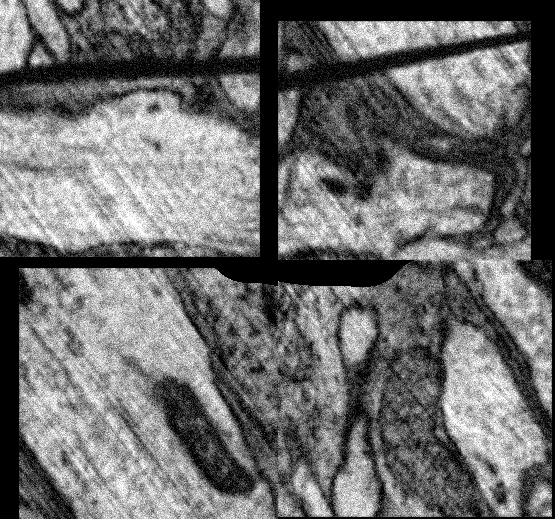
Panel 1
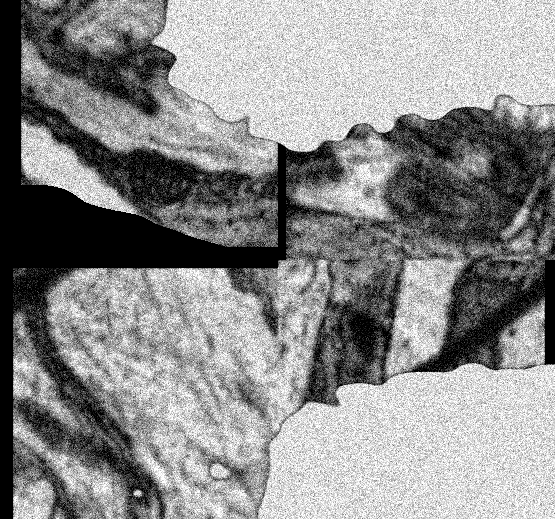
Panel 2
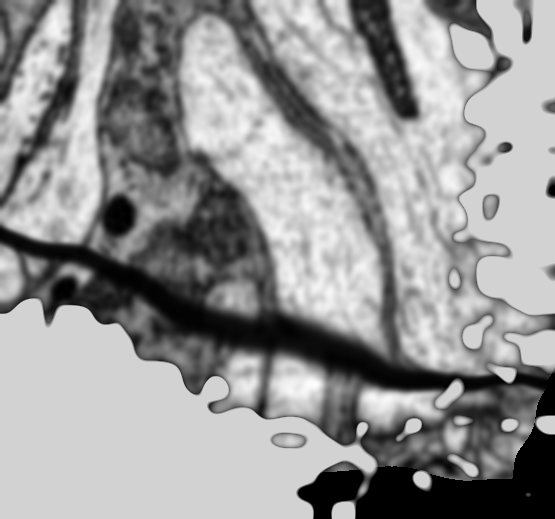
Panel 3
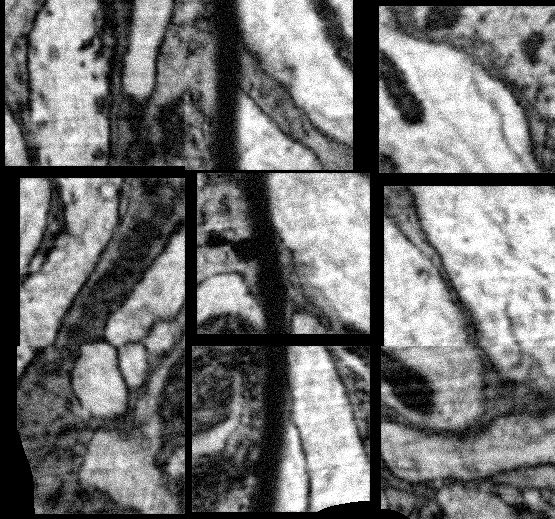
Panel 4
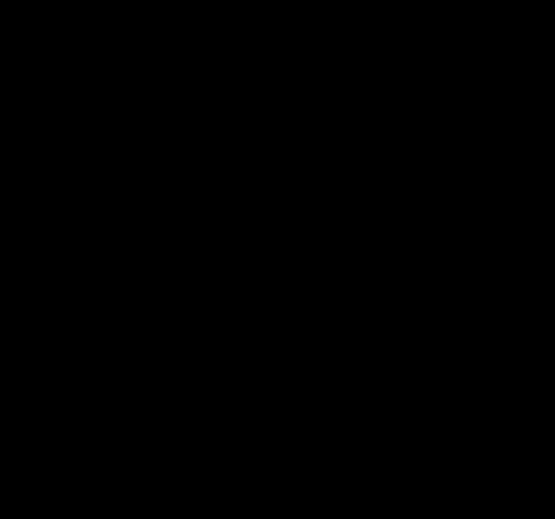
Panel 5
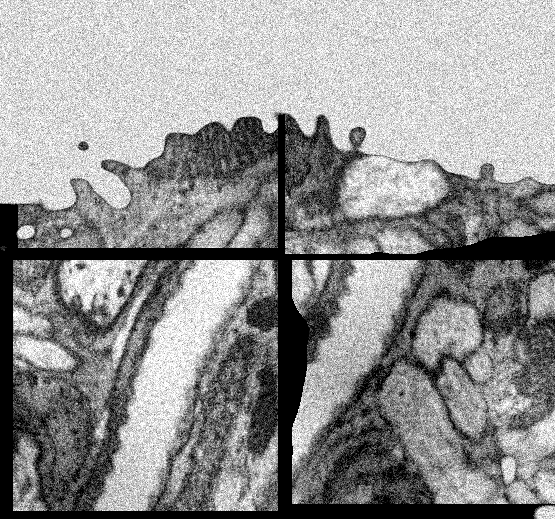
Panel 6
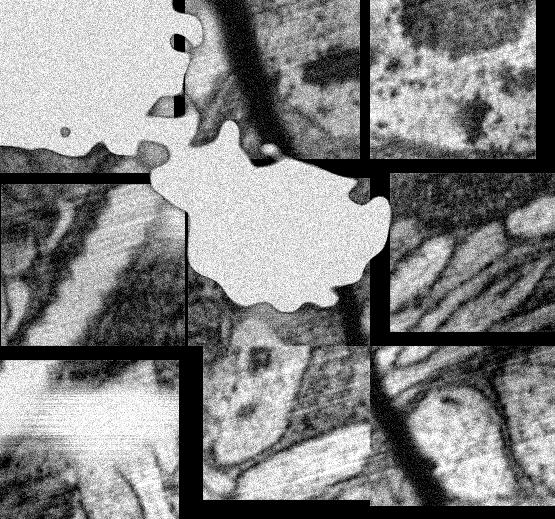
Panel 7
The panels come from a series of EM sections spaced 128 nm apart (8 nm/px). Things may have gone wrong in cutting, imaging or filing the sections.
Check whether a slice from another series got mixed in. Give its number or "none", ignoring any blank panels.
none

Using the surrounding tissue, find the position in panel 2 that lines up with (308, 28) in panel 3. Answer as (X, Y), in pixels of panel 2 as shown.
(107, 279)

